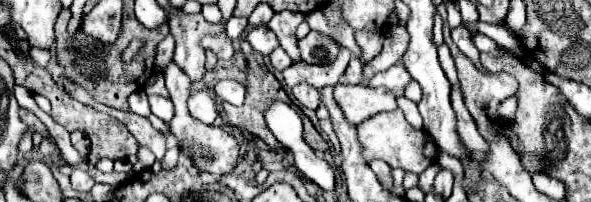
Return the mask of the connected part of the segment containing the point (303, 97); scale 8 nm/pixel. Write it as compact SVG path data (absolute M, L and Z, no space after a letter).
M297 84L297 86L293 86L291 92L293 92L295 100L297 100L301 106L311 108L311 110L317 110L317 106L319 106L319 102L321 102L317 88L313 88L313 86L309 86L309 84Z

